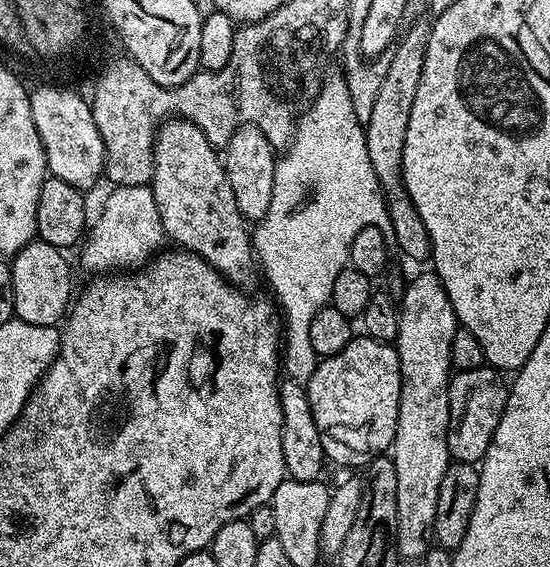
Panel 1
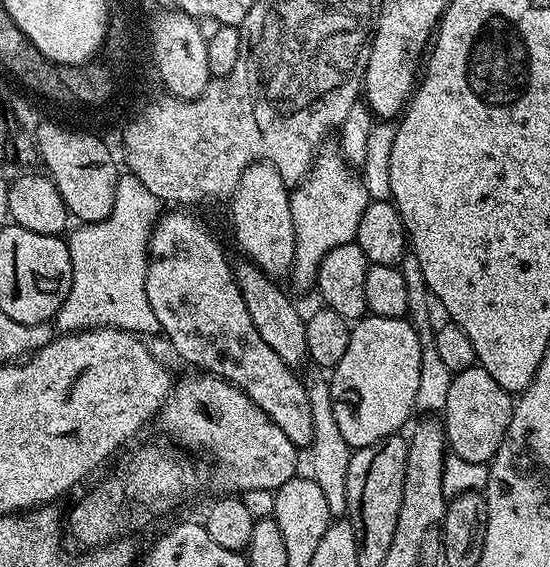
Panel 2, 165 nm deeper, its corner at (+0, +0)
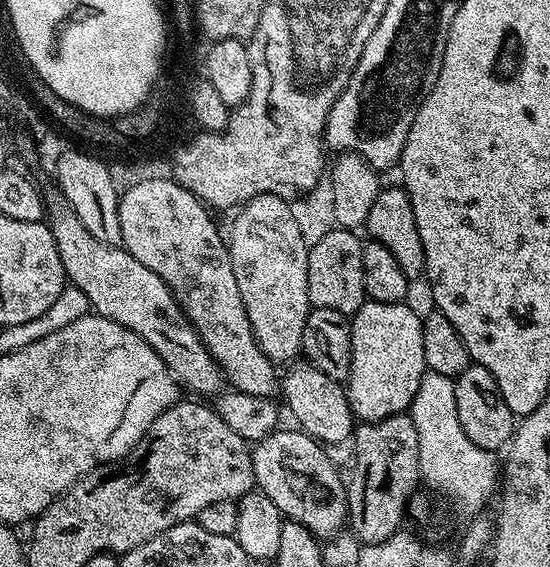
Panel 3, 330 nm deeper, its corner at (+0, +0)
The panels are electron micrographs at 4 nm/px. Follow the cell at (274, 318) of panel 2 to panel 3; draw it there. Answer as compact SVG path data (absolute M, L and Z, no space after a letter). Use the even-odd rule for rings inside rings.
M307 362L293 363L288 370L282 376L282 396L284 392L284 400L288 403L293 418L300 423L299 431L305 436L314 437L325 446L344 444L347 440L349 443L354 436L354 417L345 385L322 374Z

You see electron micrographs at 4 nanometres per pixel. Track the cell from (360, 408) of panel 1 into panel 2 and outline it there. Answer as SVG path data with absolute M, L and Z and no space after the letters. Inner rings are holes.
M371 314L365 315L363 320L357 320L351 325L350 346L346 346L346 354L342 354L342 362L338 362L330 372L330 398L334 406L334 419L338 422L338 431L342 438L346 438L348 447L355 450L362 446L370 446L387 436L395 436L401 431L400 427L411 418L412 412L417 411L416 399L418 398L418 366L422 366L419 336L412 323L404 318L382 318Z

